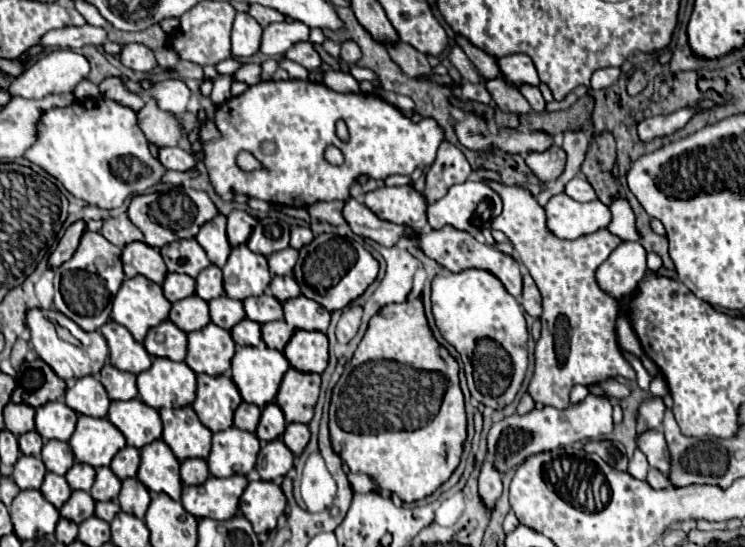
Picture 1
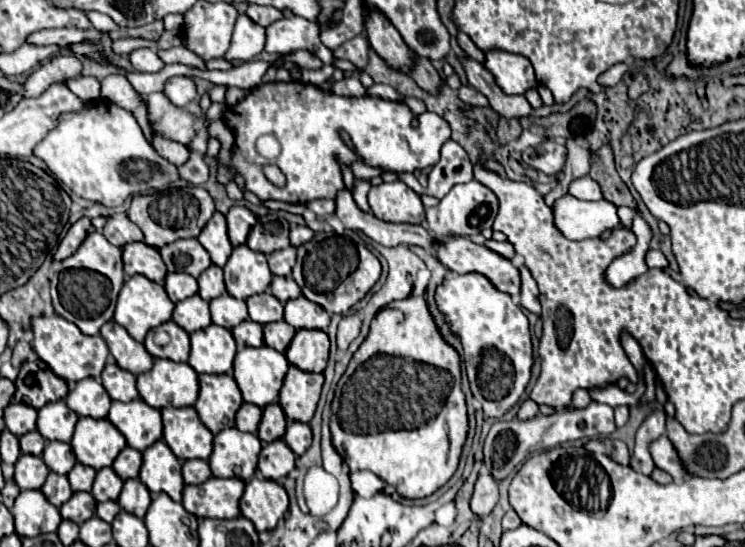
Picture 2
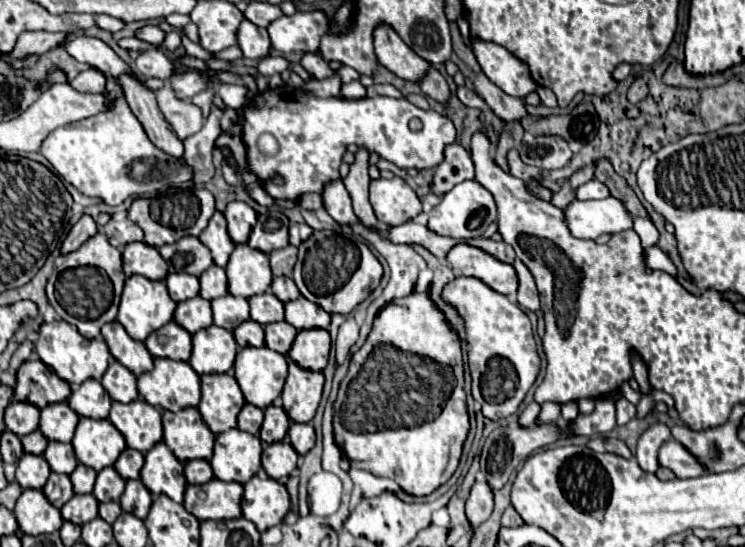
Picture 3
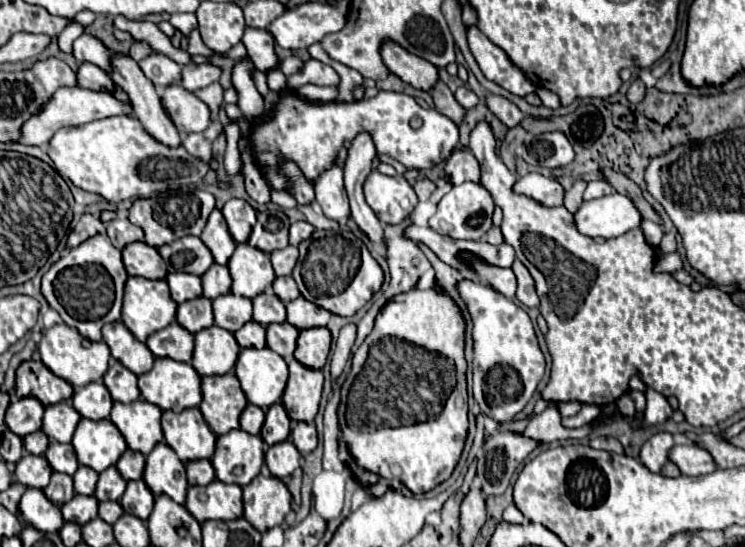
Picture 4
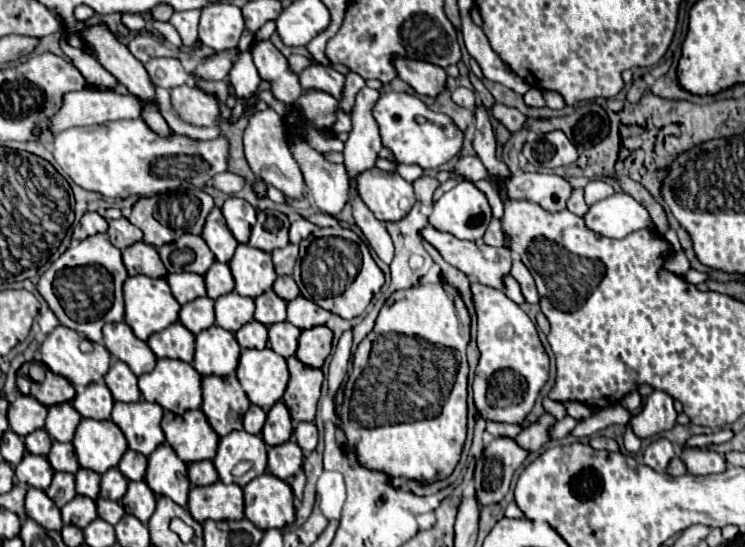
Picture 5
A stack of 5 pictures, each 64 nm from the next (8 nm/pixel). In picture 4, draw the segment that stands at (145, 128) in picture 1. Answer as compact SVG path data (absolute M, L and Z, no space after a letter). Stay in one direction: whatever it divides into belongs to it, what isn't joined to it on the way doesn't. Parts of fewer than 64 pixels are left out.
M170 84L162 92L162 108L170 116L170 120L176 124L178 132L190 134L190 132L202 132L210 124L210 110L208 106L198 100L194 94L182 90L178 84Z

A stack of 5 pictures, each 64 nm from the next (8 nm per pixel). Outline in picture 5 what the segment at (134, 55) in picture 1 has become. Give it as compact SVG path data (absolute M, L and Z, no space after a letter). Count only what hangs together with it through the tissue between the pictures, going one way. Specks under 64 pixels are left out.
M152 58L144 64L150 80L160 86L160 88L174 88L174 86L182 86L186 84L186 80L190 78L190 74L184 70L184 66L180 64L180 60L176 58Z

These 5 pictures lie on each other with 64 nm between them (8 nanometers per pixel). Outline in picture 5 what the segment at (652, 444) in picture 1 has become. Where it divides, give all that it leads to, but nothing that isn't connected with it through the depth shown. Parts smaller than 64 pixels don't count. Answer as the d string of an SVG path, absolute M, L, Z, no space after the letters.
M684 446L684 450L678 452L678 458L684 462L688 472L698 474L698 476L718 474L718 472L726 470L724 456L718 454L718 452L712 452L710 448L690 448L690 446Z

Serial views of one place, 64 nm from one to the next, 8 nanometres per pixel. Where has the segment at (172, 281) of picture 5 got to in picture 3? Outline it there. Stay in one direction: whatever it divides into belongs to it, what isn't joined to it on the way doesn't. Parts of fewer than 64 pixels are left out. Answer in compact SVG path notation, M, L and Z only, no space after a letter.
M182 272L168 274L166 276L166 286L168 286L170 298L174 302L182 302L182 300L188 300L188 298L194 298L194 296L198 296L198 290L200 290L198 278L190 276L190 274L182 274Z

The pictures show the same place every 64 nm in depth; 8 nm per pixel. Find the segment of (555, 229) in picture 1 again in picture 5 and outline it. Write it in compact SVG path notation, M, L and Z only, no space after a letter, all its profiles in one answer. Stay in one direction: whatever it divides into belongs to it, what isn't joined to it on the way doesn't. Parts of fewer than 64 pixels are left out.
M614 192L610 198L588 206L582 220L588 230L608 238L624 238L626 234L652 224L646 208L622 192Z

